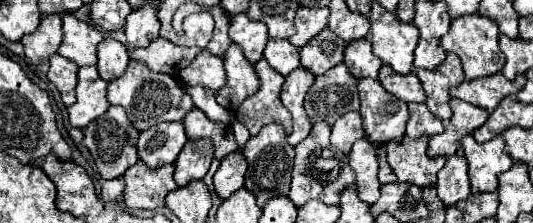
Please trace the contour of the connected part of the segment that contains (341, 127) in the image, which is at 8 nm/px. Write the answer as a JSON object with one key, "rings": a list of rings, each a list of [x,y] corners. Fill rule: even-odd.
{"rings":[[[347,112],[343,116],[337,118],[337,122],[333,124],[333,132],[331,132],[331,144],[337,150],[343,150],[345,154],[351,150],[353,142],[363,138],[363,120],[359,116],[359,112]]]}

